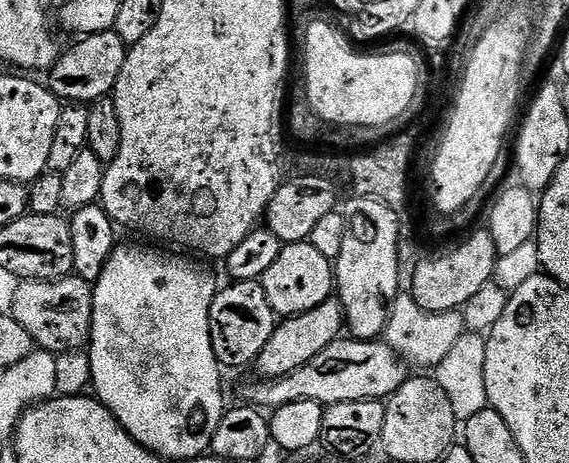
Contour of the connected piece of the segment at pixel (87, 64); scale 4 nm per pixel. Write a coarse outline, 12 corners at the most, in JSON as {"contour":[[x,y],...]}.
{"contour":[[116,32],[75,40],[48,70],[66,103],[109,98],[128,46]]}

